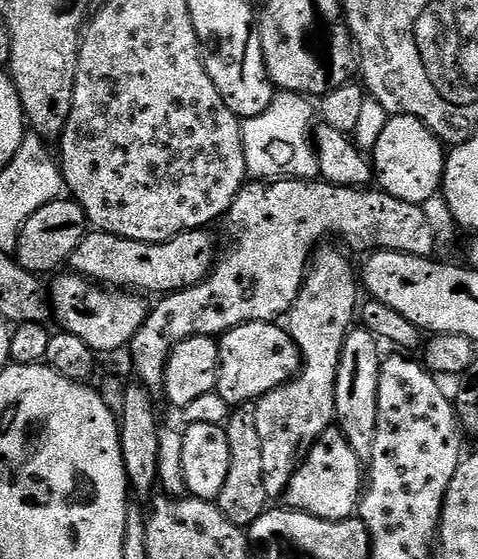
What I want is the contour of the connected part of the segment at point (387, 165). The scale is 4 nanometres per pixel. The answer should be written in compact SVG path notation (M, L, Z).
M395 115L388 120L387 126L381 131L373 150L373 173L377 178L378 188L397 199L405 199L405 203L414 205L427 203L427 200L437 193L437 161L435 165L433 158L423 154L423 137L425 138L425 130L417 118Z

